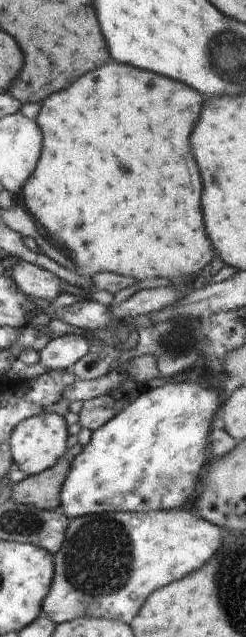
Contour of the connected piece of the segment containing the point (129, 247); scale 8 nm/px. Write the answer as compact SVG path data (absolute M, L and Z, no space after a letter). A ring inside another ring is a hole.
M107 62L99 69L92 69L71 82L67 89L52 93L42 101L41 110L34 119L43 133L43 149L35 171L30 175L22 189L24 203L29 213L45 227L51 237L51 243L59 248L75 264L77 273L85 276L97 275L101 272L113 272L132 277L139 282L144 279L173 279L177 282L193 273L200 274L203 267L213 259L214 250L203 225L201 213L201 175L195 163L195 157L189 147L189 135L199 119L203 97L189 85L173 81L169 77L161 77L143 69L135 69L131 65Z

